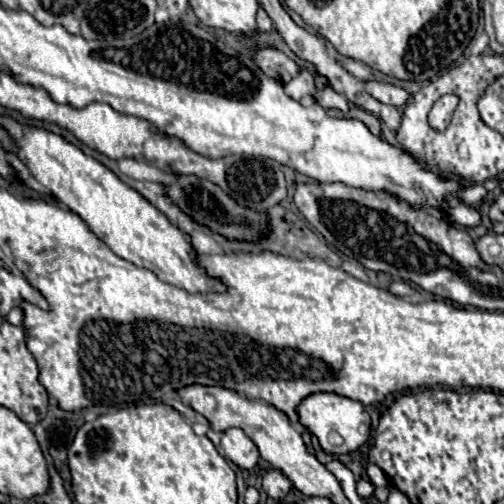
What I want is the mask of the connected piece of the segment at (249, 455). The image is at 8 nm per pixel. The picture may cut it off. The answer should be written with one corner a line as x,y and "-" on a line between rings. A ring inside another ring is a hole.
226,429
222,435
222,449
224,455
240,469
252,469
260,459
258,447
248,439
242,429

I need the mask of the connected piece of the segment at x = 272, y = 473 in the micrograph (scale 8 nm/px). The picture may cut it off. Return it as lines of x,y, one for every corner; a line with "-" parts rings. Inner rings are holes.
270,469
270,471
266,471
266,475
262,479
264,479
262,481
262,489
268,493
268,497
272,497
276,501
282,501
290,493
292,483
282,471

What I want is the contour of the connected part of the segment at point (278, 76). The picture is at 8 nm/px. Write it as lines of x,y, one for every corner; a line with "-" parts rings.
258,47
252,53
252,61
272,79
286,83
292,77
298,75
298,71
302,67
298,67
298,63
294,59
290,59
286,53
274,49
274,47

